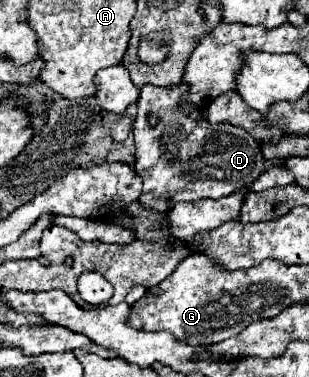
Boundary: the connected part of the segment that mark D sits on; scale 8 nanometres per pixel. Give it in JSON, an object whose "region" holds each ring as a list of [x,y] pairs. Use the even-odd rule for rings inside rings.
{"region":[[[185,82],[169,88],[145,84],[137,100],[133,134],[137,148],[135,170],[143,178],[143,196],[139,196],[139,202],[159,212],[169,212],[175,202],[221,198],[235,190],[251,188],[257,174],[267,166],[261,144],[249,132],[231,124],[209,124],[203,106],[183,104],[187,90],[189,84]],[[149,116],[157,116],[155,126],[149,124]]]}

